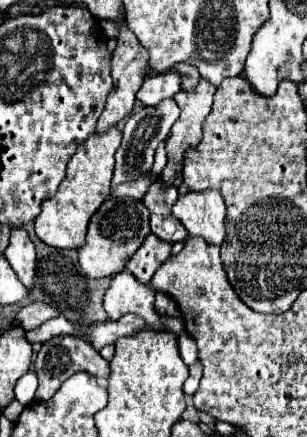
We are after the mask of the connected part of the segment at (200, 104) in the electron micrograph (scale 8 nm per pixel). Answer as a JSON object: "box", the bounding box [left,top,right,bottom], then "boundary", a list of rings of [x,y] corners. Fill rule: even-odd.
{"box":[161,79,215,187],"boundary":[[[201,79],[195,89],[179,91],[173,97],[181,109],[181,115],[173,123],[171,133],[165,141],[165,149],[169,155],[169,163],[161,175],[161,181],[165,185],[175,185],[175,187],[181,185],[181,167],[183,167],[185,149],[199,143],[201,125],[211,111],[213,95],[215,95],[215,87],[211,83],[205,83],[205,79]]]}

